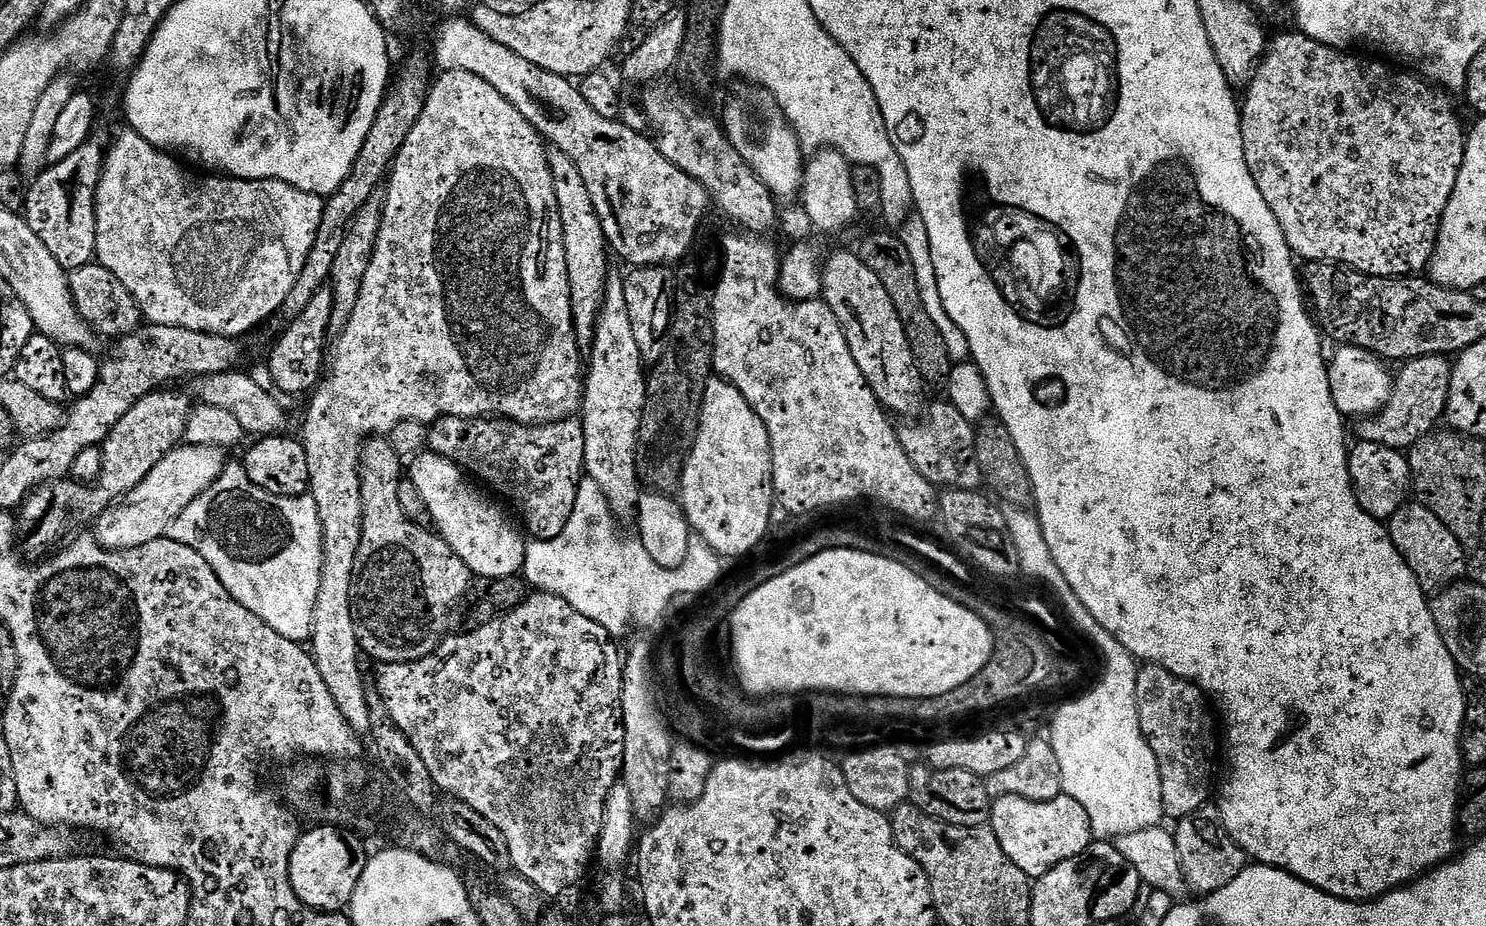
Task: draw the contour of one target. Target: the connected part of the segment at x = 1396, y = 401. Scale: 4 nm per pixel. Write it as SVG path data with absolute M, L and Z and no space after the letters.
M1423 356L1407 361L1398 372L1394 382L1393 396L1384 411L1359 421L1360 440L1385 444L1401 450L1411 449L1420 439L1437 427L1439 420L1445 419L1448 410L1448 395L1452 382L1454 364L1448 356Z

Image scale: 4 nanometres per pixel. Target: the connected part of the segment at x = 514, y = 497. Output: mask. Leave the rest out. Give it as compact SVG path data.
M508 419L508 476L492 480L489 489L501 492L528 523L529 537L552 540L566 526L574 510L584 471L584 421L556 420L552 424L519 424Z

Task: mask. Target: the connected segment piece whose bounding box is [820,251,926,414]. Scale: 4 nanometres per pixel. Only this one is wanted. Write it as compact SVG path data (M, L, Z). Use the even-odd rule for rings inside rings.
M855 251L836 252L828 261L823 261L820 287L824 303L830 306L830 310L834 310L834 318L838 318L842 326L844 337L850 346L850 354L854 354L854 362L858 362L858 370L862 370L877 400L889 413L915 413L921 407L920 395L926 391L926 385L920 377L918 366L912 362L910 342L902 330L902 318L898 318L898 310L894 310L890 294L886 294L882 282L878 282L878 274L874 274L874 270L870 270L870 266L866 266L866 262L862 262Z

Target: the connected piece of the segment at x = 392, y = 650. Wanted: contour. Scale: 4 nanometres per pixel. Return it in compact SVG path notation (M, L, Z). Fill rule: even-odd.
M386 544L376 548L372 554L362 552L358 546L358 558L354 562L350 585L354 630L365 657L373 656L380 664L409 664L420 660L420 632L426 624L434 624L432 606L424 582L424 568L414 552L402 544Z

